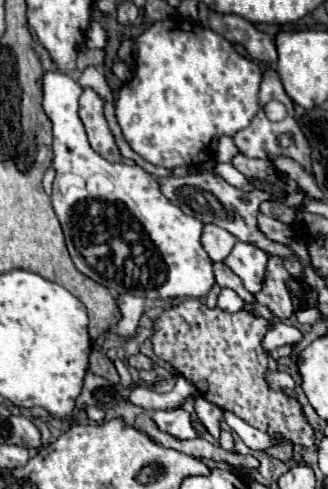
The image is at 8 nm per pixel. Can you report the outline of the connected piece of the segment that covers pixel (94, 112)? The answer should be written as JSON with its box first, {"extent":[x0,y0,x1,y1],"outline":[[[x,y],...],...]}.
{"extent":[80,89,120,161],"outline":[[[84,89],[80,95],[80,119],[86,127],[88,141],[94,151],[98,151],[108,161],[120,161],[120,151],[114,143],[114,137],[106,125],[104,113],[102,113],[104,101],[92,91]]]}

